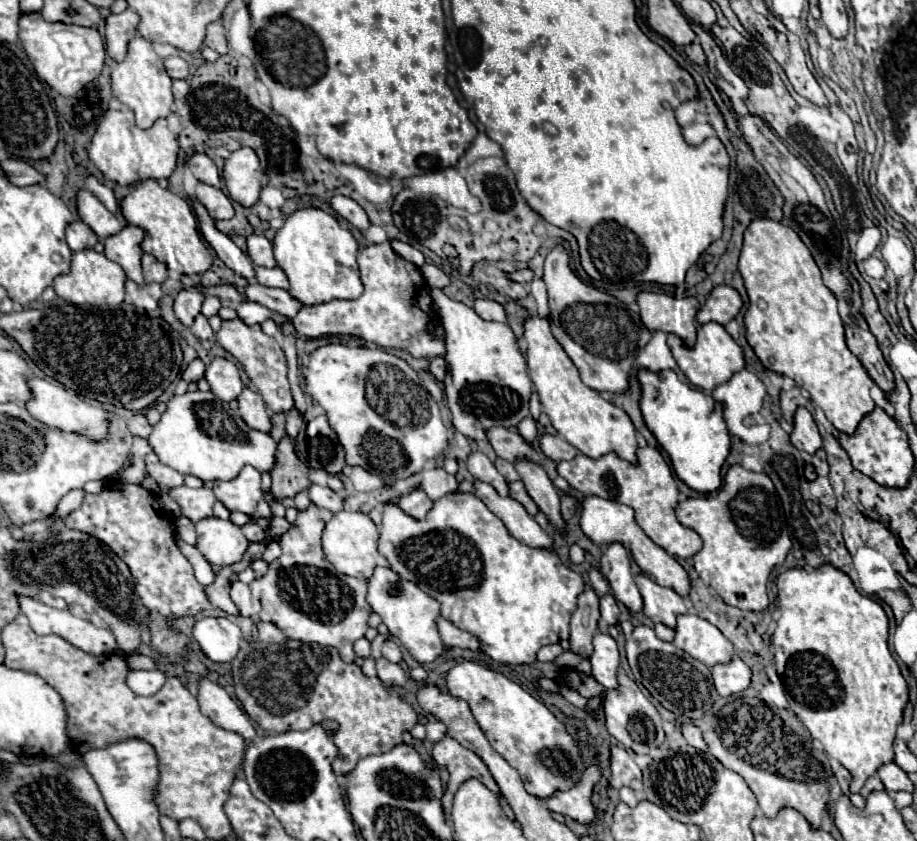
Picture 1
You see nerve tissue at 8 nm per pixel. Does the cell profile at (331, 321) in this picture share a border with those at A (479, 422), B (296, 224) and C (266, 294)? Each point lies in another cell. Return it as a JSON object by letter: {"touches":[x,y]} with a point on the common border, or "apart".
{"A":{"touches":[431,305]},"B":{"touches":[345,299]},"C":{"touches":[296,314]}}

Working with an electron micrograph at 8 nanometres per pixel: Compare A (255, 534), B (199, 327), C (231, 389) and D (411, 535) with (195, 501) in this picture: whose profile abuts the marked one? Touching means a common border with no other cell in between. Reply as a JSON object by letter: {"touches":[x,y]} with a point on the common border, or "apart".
{"A":"apart","B":"apart","C":"apart","D":"apart"}

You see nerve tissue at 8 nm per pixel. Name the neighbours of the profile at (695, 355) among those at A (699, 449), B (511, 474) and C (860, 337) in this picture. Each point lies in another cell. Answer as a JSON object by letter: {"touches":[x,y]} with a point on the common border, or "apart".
{"A":{"touches":[696,386]},"B":"apart","C":"apart"}

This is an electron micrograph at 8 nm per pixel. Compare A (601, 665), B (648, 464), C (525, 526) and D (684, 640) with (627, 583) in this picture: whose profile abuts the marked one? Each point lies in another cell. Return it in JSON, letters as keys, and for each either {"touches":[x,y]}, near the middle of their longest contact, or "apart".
{"A":"apart","B":"apart","C":"apart","D":"apart"}

